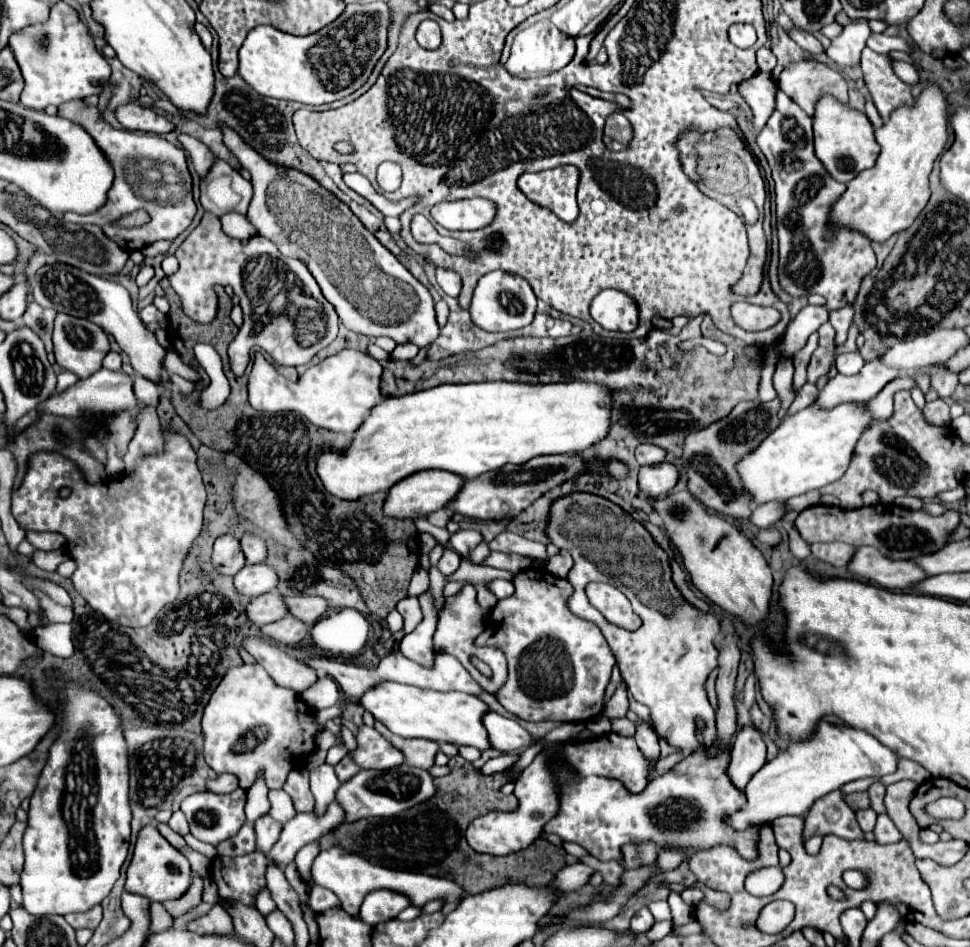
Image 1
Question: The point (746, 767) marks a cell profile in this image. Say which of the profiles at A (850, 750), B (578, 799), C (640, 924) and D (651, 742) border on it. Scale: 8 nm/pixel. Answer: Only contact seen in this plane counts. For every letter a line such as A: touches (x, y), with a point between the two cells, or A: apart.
A: touches (752, 776)
B: touches (728, 776)
C: apart
D: apart

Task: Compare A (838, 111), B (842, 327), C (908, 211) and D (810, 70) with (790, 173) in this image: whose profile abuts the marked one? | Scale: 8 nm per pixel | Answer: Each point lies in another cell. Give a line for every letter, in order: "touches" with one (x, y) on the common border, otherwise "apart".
A: touches (819, 158)
B: touches (836, 309)
C: touches (841, 229)
D: touches (795, 102)

